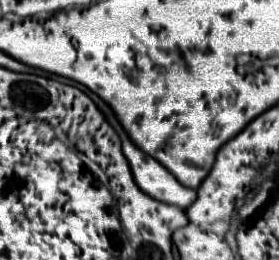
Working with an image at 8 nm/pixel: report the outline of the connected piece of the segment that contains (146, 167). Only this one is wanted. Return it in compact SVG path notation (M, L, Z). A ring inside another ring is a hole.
M97 100L97 106L99 110L105 114L107 122L115 128L115 132L119 134L121 142L123 142L123 154L131 166L131 172L133 172L133 178L137 182L137 186L149 194L151 198L159 200L159 202L167 202L167 204L173 204L173 206L179 206L179 208L189 208L195 198L197 198L197 192L191 190L191 188L185 188L183 184L179 184L175 180L175 176L163 168L155 158L147 156L145 152L141 152L127 136L127 132L123 130L123 126L117 122L113 110L103 102L103 100Z

